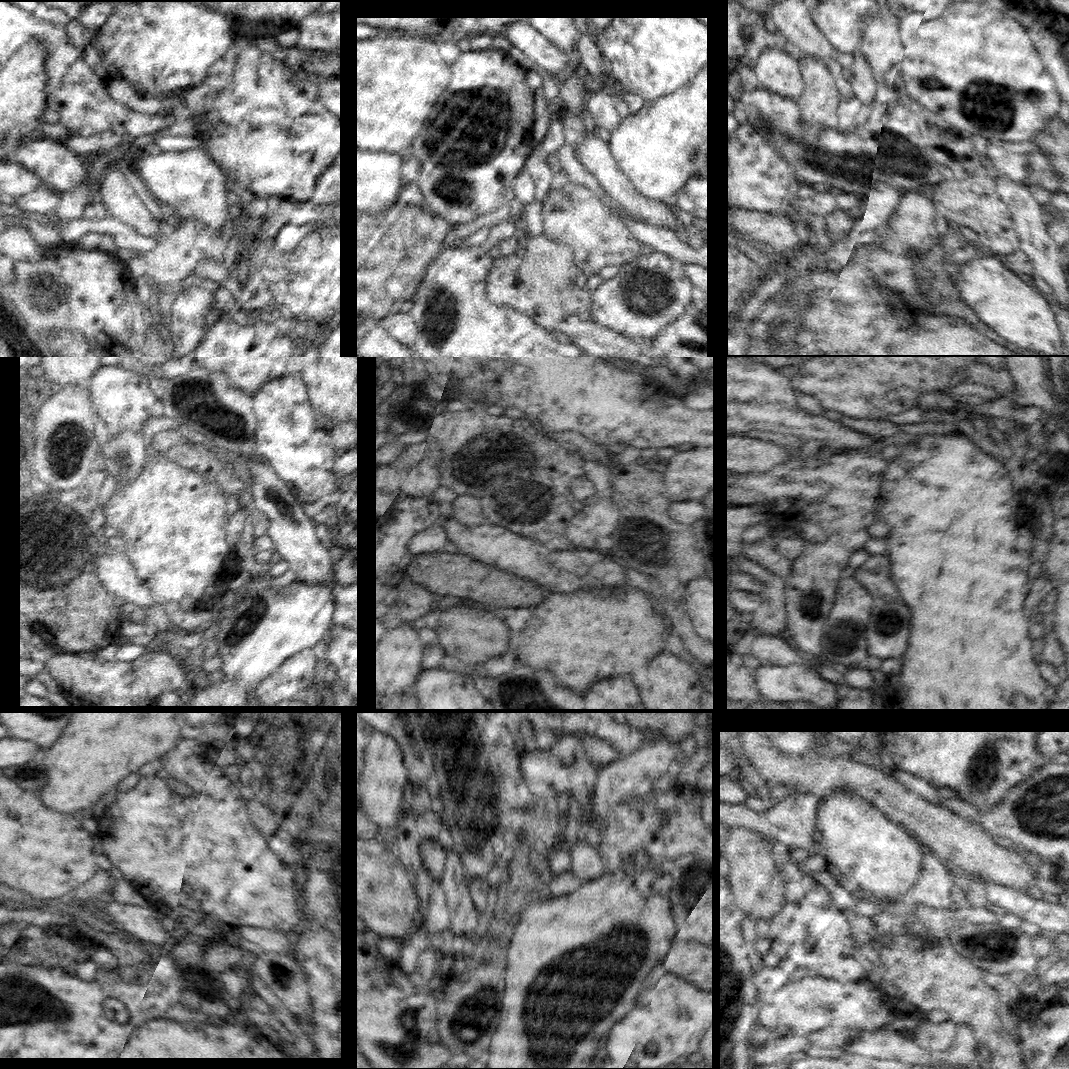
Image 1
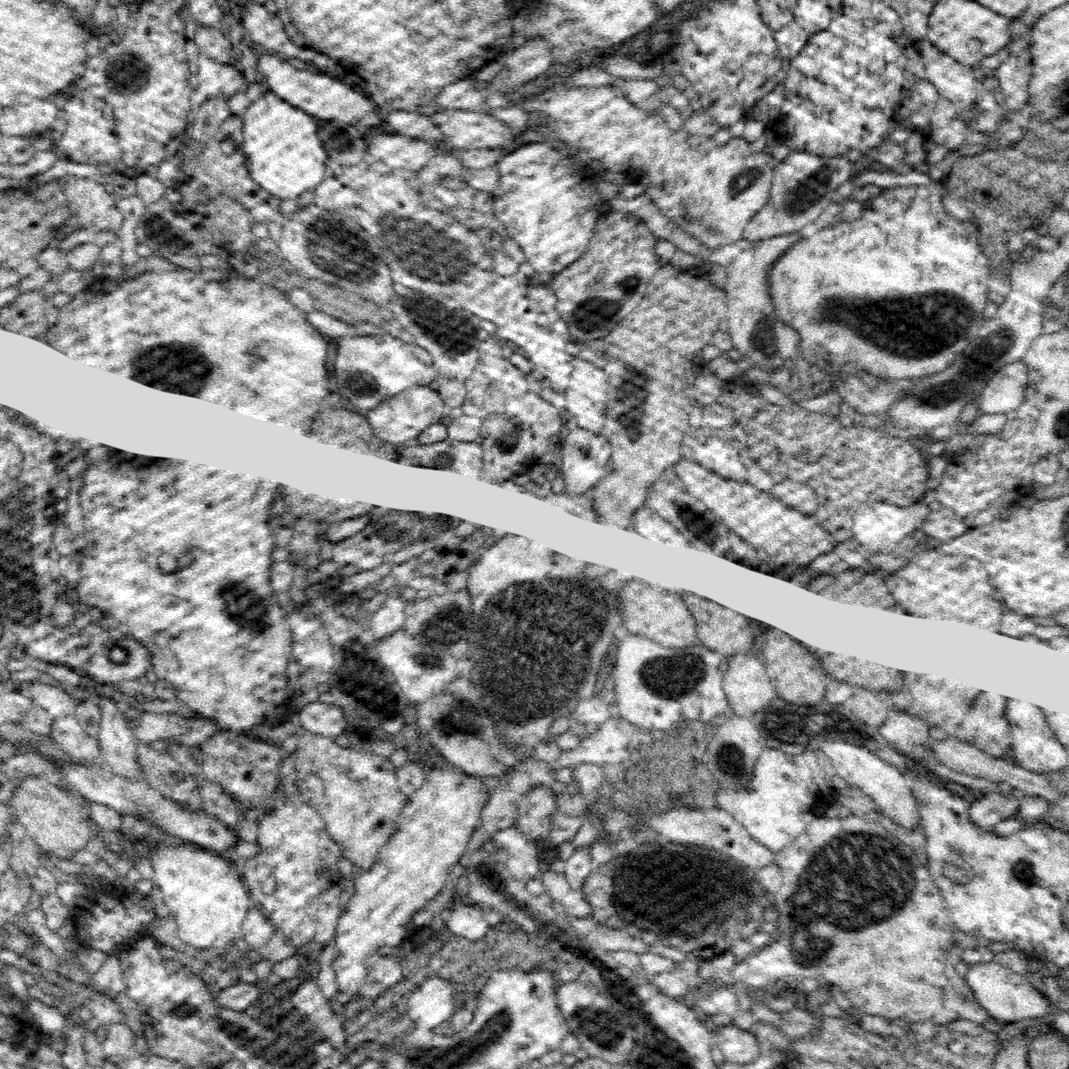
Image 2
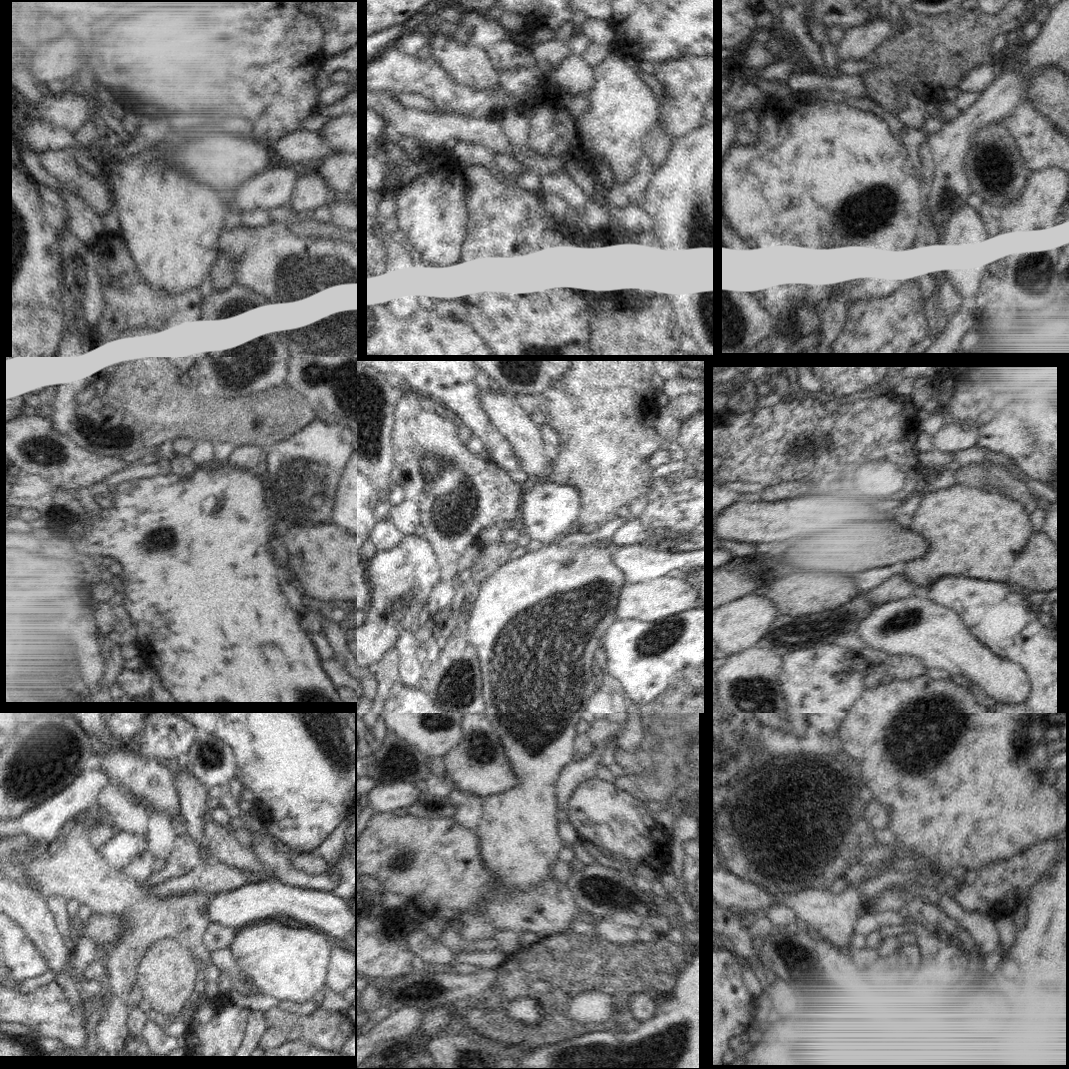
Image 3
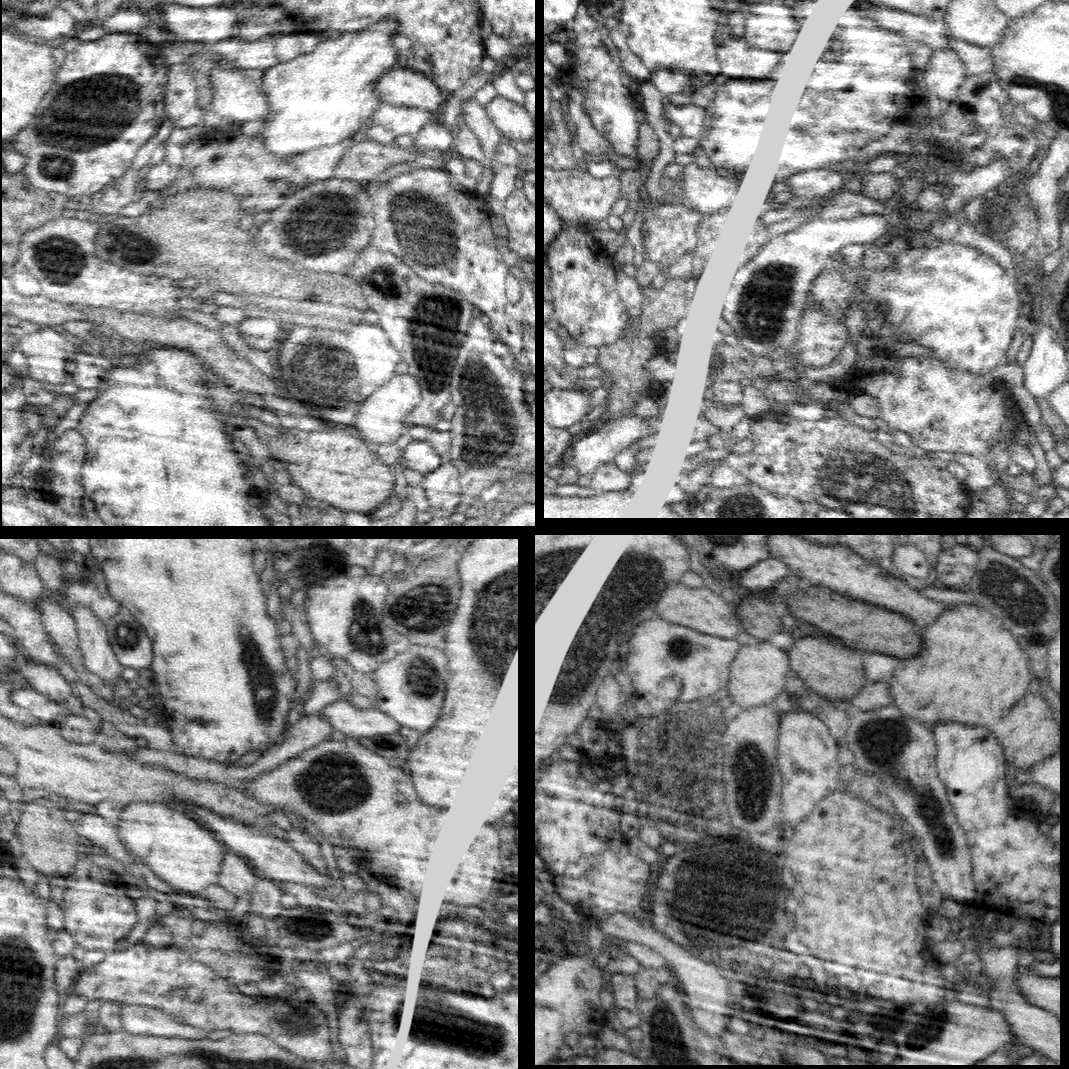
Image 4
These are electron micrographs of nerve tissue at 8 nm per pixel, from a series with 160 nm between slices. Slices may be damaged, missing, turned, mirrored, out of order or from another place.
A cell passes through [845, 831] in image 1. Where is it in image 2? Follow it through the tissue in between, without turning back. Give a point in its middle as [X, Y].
[208, 901]

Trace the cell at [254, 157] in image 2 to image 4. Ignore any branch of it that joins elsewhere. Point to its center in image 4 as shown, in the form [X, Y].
[324, 95]

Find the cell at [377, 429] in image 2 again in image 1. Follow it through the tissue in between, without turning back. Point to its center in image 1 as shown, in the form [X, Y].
[381, 796]

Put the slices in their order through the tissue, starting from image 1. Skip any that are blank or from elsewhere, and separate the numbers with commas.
1, 4, 3, 2

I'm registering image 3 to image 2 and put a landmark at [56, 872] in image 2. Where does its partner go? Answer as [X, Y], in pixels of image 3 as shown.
[169, 1010]

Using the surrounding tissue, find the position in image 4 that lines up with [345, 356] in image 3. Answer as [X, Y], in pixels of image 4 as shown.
[426, 273]

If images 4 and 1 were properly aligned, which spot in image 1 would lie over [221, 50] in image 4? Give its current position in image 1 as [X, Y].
[571, 88]

